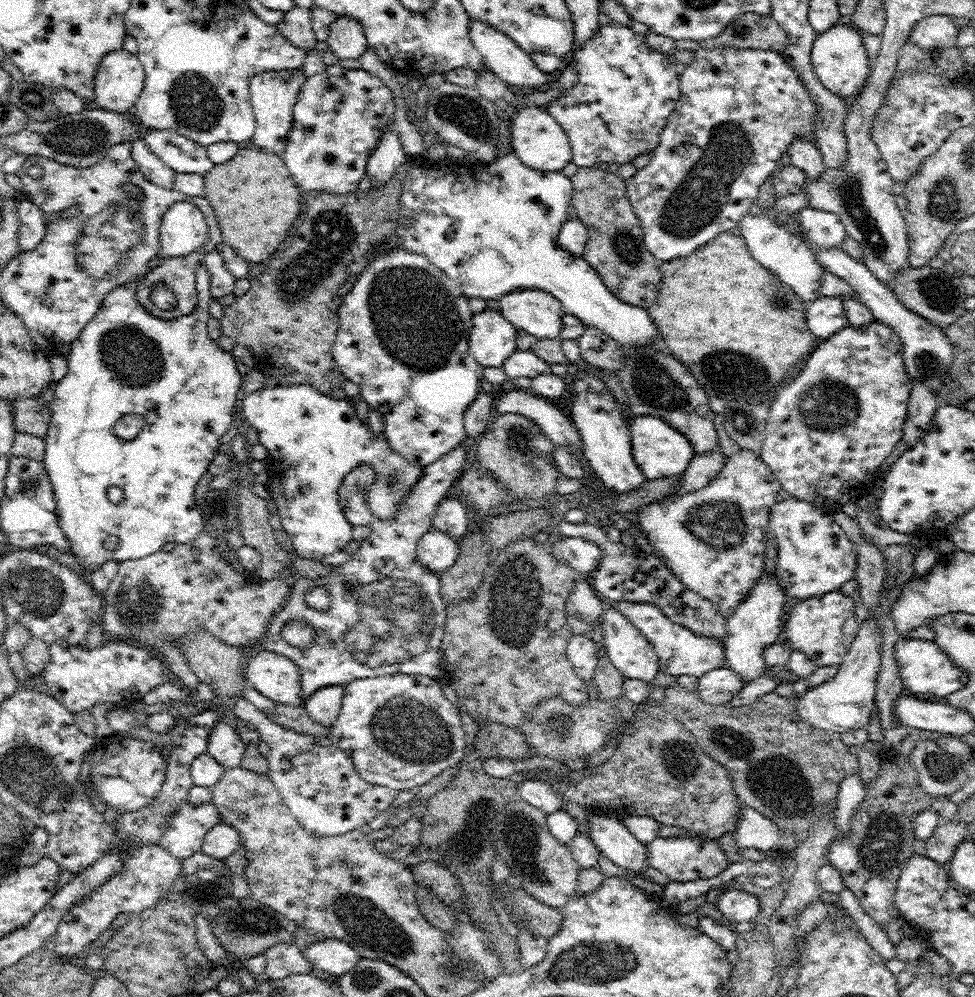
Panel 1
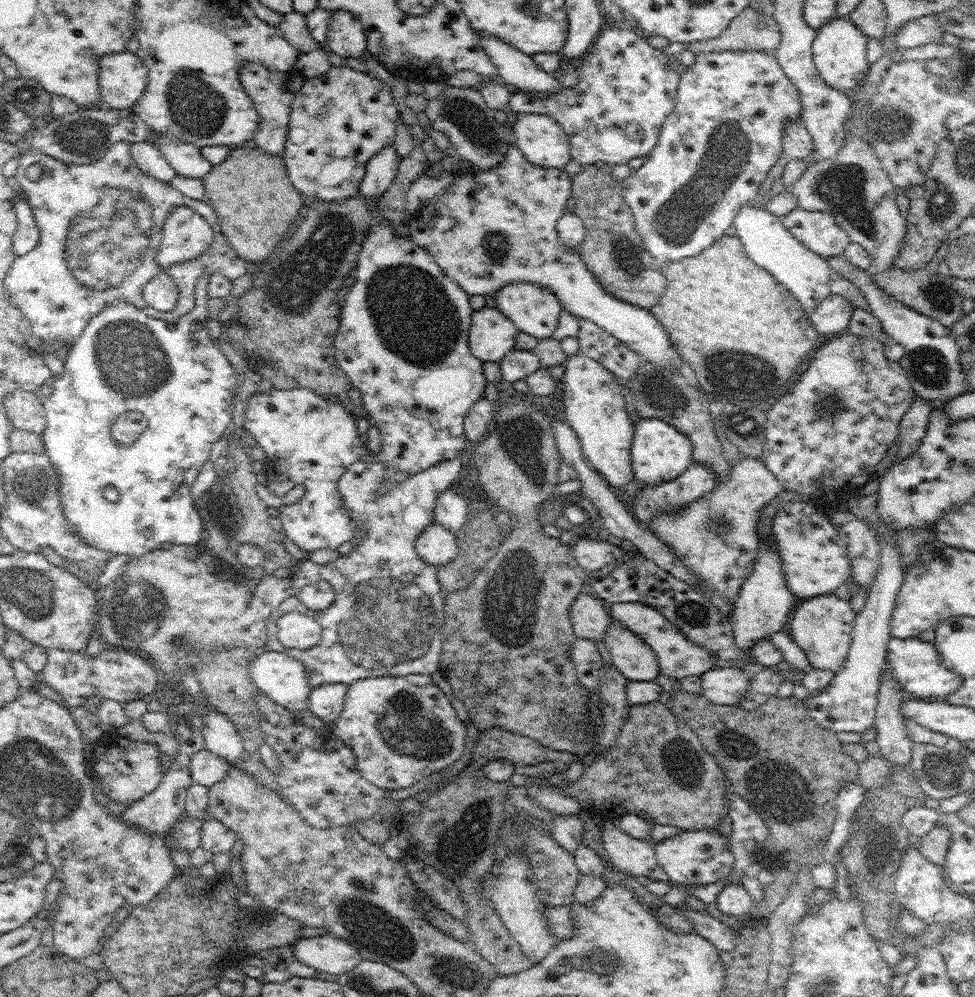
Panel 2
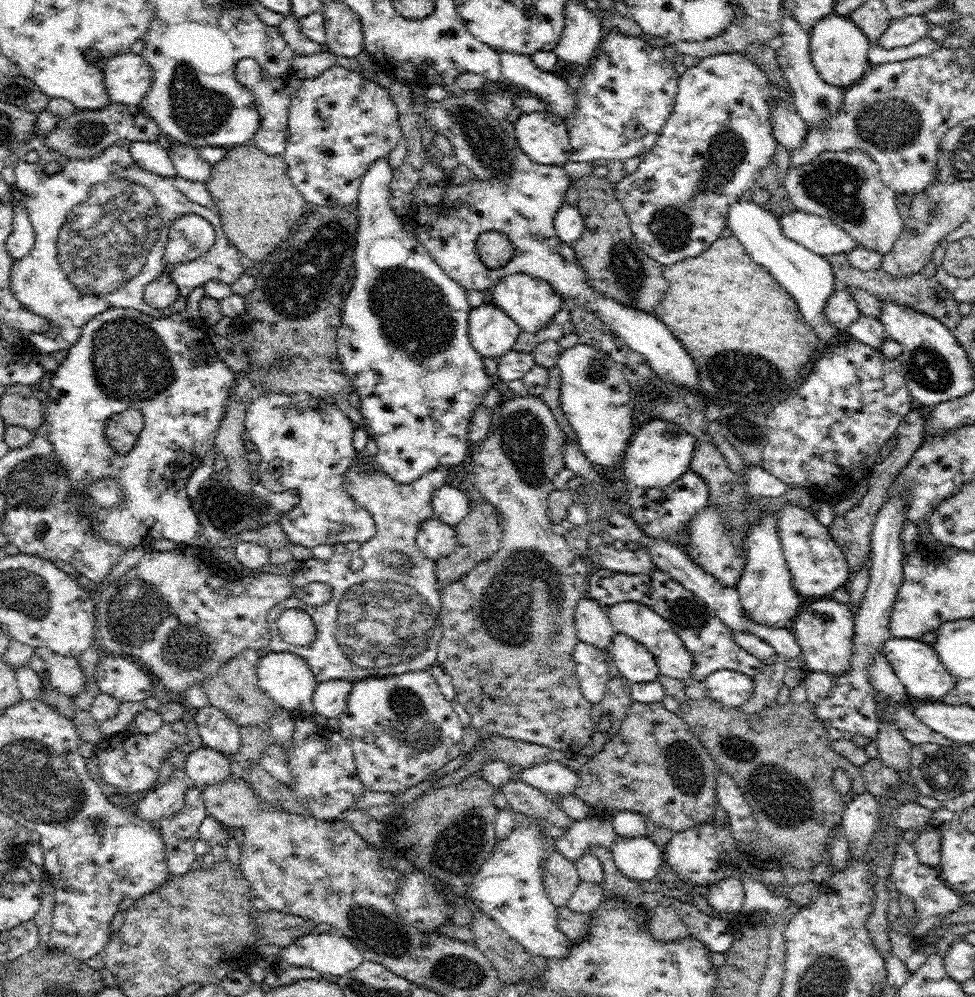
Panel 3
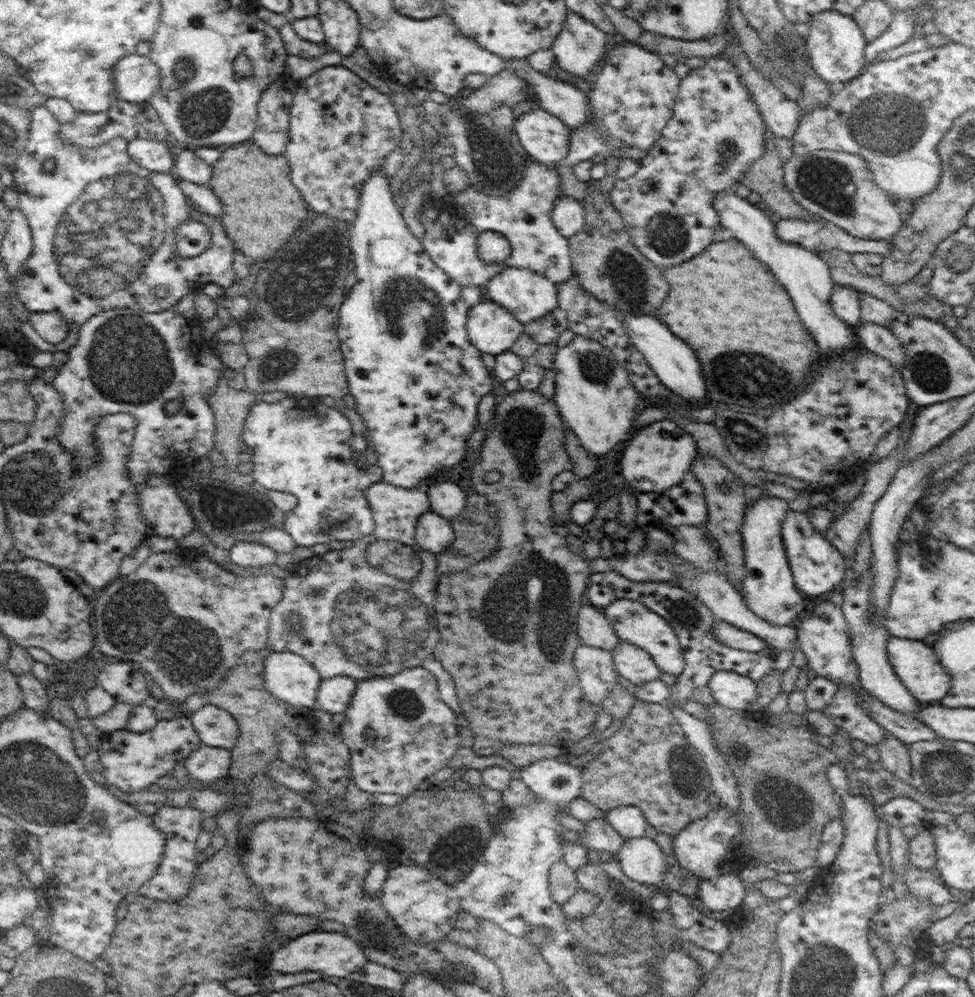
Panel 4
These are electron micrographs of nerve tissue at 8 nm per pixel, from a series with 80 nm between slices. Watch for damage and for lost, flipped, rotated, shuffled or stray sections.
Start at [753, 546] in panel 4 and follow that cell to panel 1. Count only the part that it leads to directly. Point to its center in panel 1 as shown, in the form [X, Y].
[758, 624]

